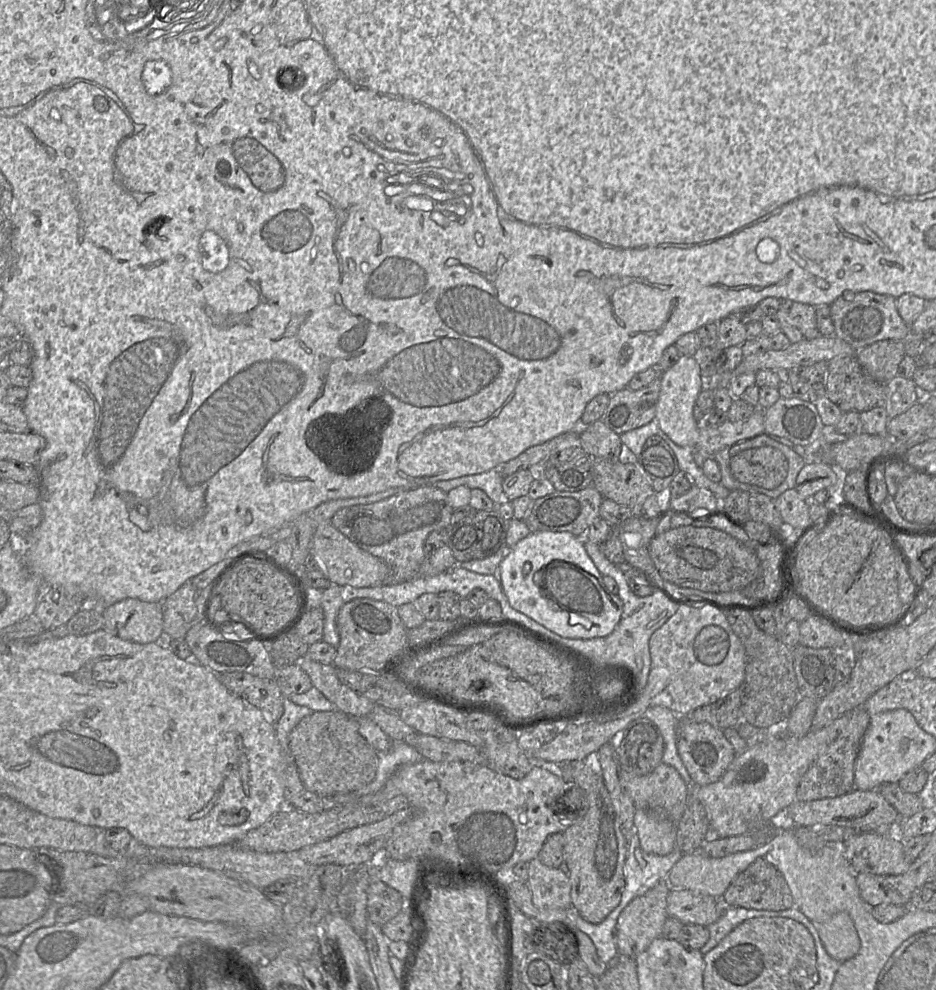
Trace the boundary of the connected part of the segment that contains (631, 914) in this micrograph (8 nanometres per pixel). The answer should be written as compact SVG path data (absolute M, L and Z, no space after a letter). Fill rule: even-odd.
M666 880L645 894L633 899L620 913L616 924L616 945L619 955L636 958L656 938L662 937L663 926L668 919L667 897L672 888Z

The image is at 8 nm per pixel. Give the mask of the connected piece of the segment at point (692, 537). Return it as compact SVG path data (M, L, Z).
M681 526L655 535L649 545L649 555L664 580L711 593L743 589L757 577L759 567L754 550L713 528Z

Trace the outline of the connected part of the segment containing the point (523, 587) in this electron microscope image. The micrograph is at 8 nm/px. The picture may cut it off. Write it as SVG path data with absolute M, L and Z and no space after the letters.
M533 531L507 550L497 576L512 608L564 638L591 639L609 635L619 623L623 603L603 582L584 547L584 538L571 532Z

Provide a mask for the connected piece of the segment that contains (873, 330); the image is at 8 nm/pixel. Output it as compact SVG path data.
M846 292L830 304L830 315L835 327L835 336L859 351L882 340L904 341L910 335L907 325L896 308L896 299L889 295L864 292Z

